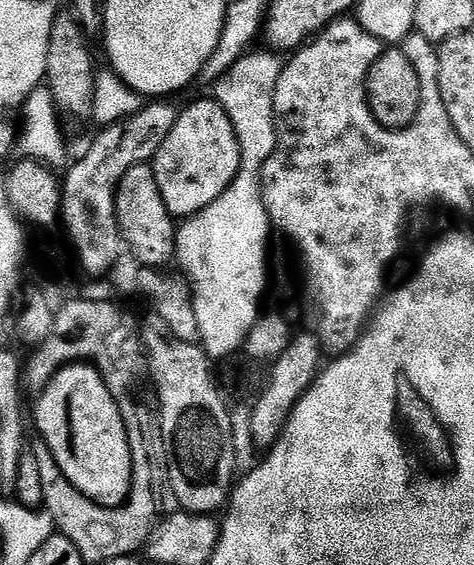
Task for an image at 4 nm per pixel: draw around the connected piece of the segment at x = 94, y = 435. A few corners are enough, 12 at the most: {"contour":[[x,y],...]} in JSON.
{"contour":[[89,362],[36,397],[36,435],[91,502],[124,504],[127,426]]}

